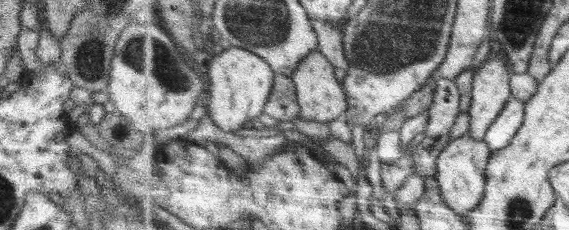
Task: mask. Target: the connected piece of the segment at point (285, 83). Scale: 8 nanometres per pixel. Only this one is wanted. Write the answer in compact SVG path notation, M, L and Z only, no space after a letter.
M276 75L276 85L266 106L265 114L279 121L291 121L302 112L297 83L293 77Z

